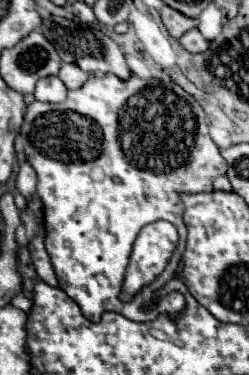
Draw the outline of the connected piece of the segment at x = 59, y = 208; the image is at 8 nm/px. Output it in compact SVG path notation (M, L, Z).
M91 74L81 88L67 90L67 100L61 102L61 104L45 104L45 102L35 100L29 106L27 114L25 114L25 122L23 122L23 128L21 128L21 140L23 140L23 152L27 156L27 162L35 168L37 178L39 178L37 192L43 200L43 210L45 210L45 216L47 216L45 248L51 256L51 264L53 264L53 270L59 278L59 286L65 290L65 294L69 298L73 298L79 304L79 308L83 310L83 314L91 322L99 322L105 312L123 314L133 322L151 322L151 320L155 320L163 312L163 302L157 302L157 304L151 304L151 300L121 302L117 296L119 296L119 290L121 290L121 284L123 284L125 268L129 264L131 246L133 246L139 230L147 222L155 222L155 220L169 220L171 224L175 224L177 230L179 230L179 244L177 244L177 252L175 252L175 266L177 266L177 260L181 258L181 254L185 250L185 236L187 236L187 228L183 224L181 194L185 194L185 192L211 192L213 190L213 180L227 172L227 162L221 156L213 138L209 136L209 122L207 122L207 116L205 116L205 110L201 108L201 104L175 82L161 82L161 80L155 80L155 78L143 80L135 74L131 74L127 80L121 80L115 74L103 74L103 76Z

